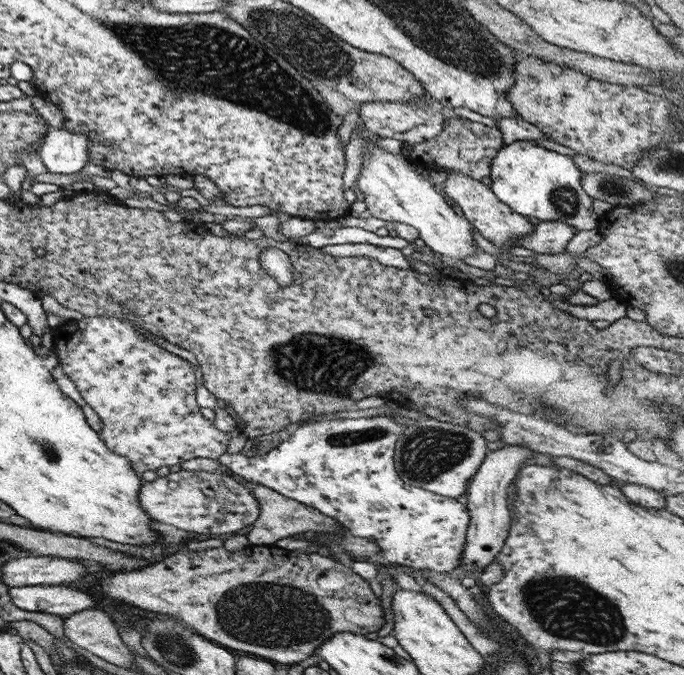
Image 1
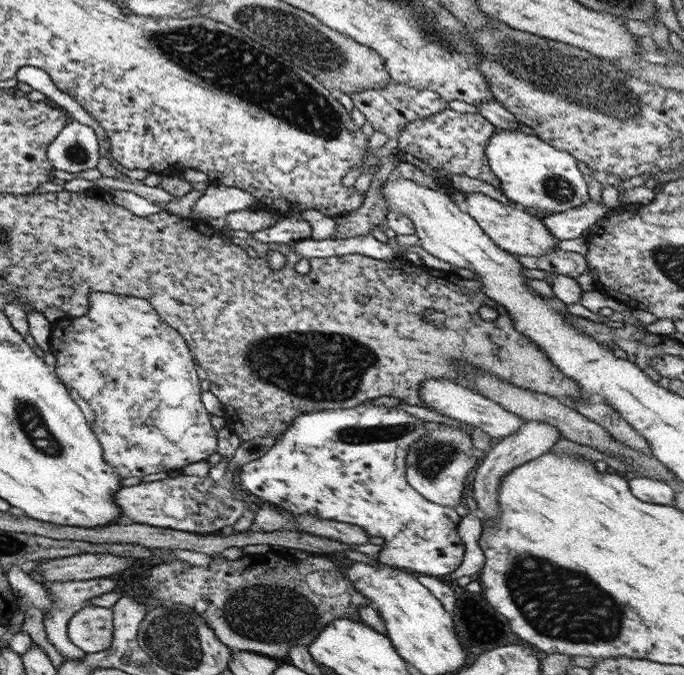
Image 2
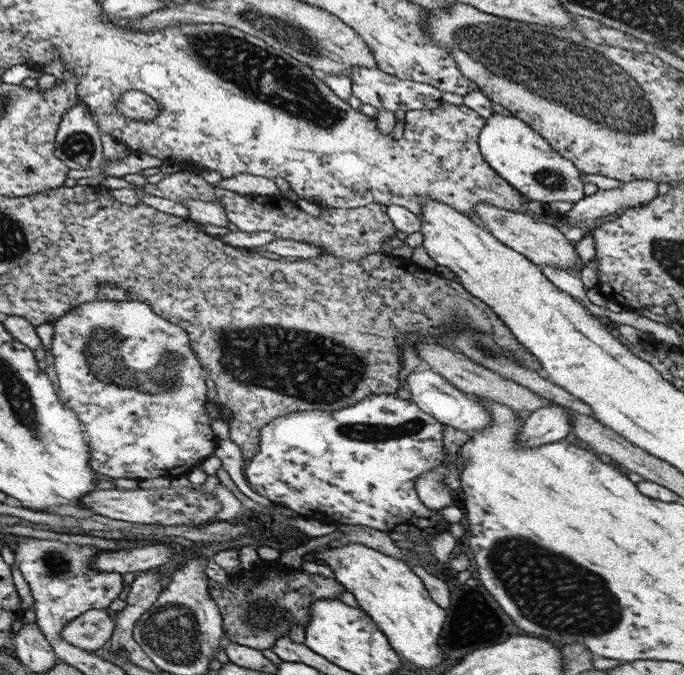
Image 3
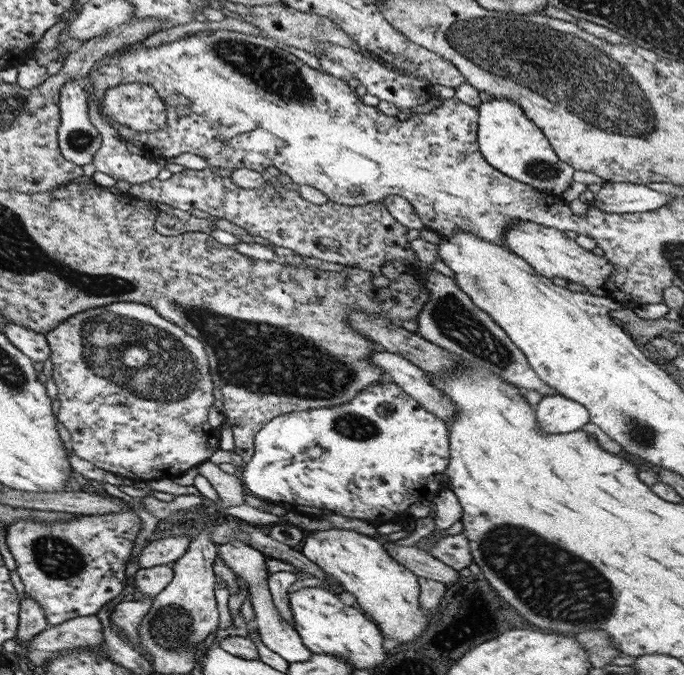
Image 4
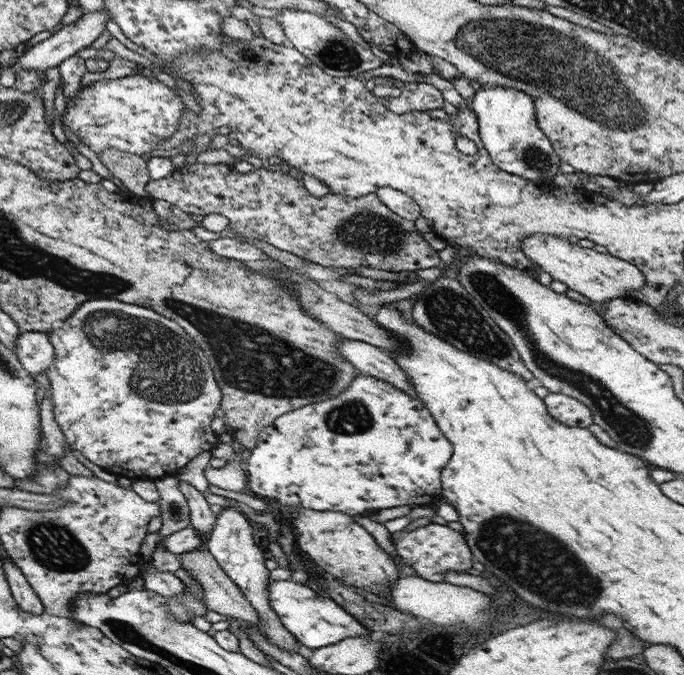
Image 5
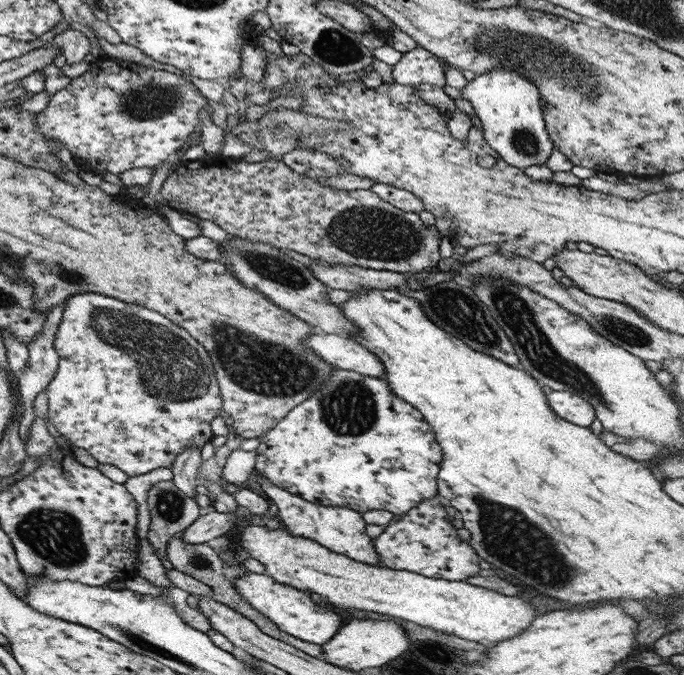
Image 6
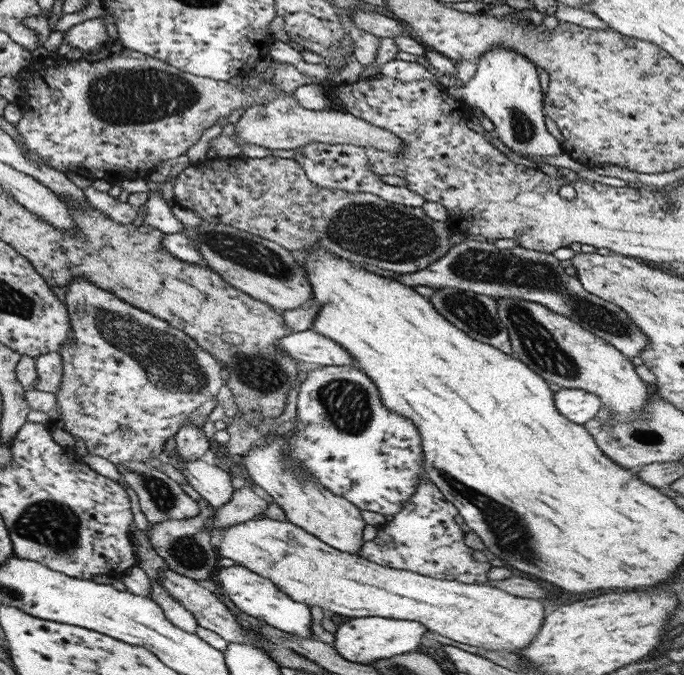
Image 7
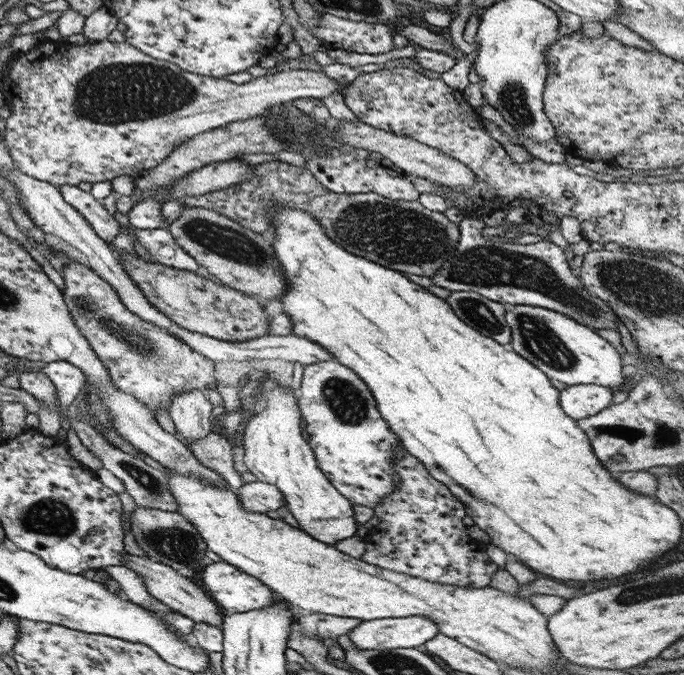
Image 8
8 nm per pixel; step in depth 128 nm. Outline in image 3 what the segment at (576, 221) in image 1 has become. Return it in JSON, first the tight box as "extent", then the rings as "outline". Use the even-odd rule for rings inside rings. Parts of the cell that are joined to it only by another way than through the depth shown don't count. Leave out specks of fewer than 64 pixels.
{"extent":[478,113,585,204],"outline":[[[493,113],[488,117],[479,132],[478,149],[483,160],[515,191],[519,191],[530,201],[547,204],[554,200],[573,204],[585,196],[580,180],[582,174],[573,163],[561,158],[547,141],[538,136],[537,132],[533,132],[525,122],[513,115],[501,116]]]}

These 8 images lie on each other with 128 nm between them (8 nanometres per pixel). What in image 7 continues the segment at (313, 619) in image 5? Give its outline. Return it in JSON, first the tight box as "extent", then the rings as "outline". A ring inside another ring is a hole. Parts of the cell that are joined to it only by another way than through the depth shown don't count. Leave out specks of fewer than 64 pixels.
{"extent":[212,565,310,639],"outline":[[[239,565],[229,567],[217,566],[212,580],[213,584],[241,612],[253,616],[253,618],[257,618],[260,622],[265,622],[265,624],[277,628],[277,630],[288,632],[301,639],[309,639],[310,608],[303,603],[297,603],[289,599],[287,595],[277,590],[270,580]]]}

